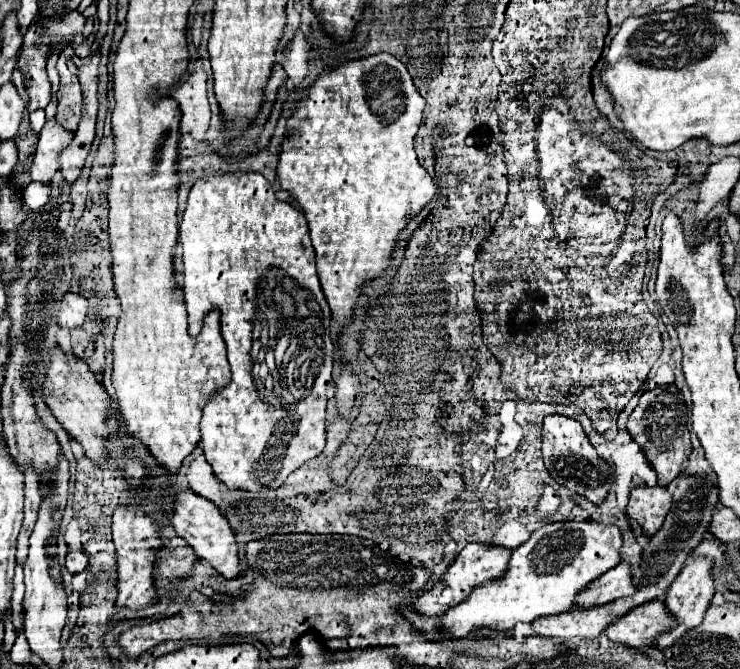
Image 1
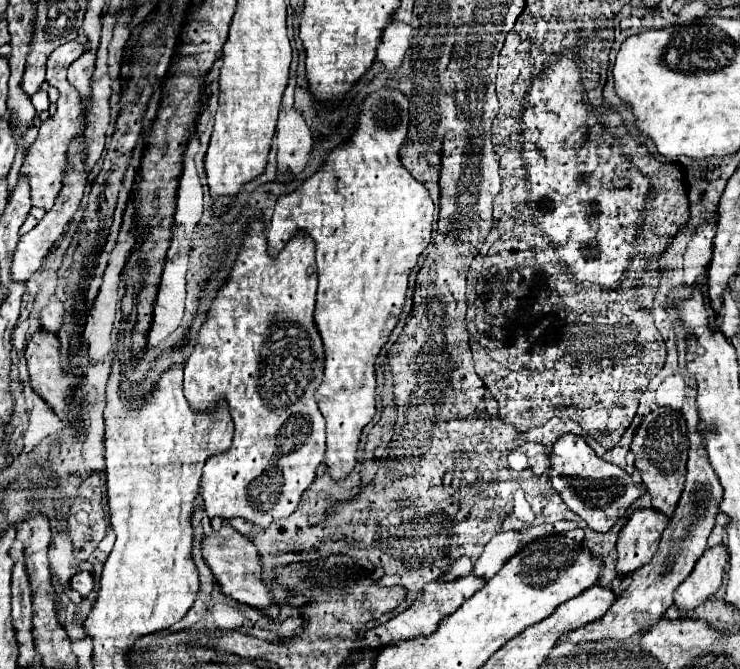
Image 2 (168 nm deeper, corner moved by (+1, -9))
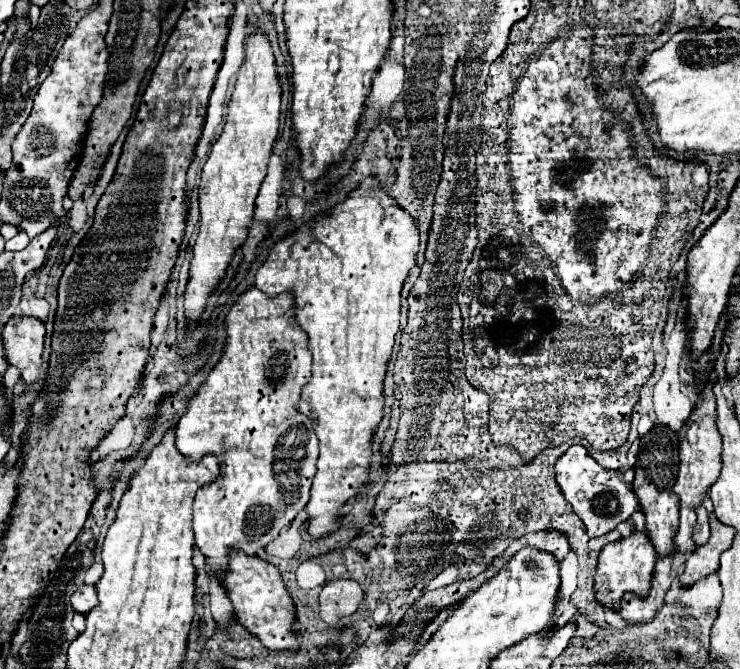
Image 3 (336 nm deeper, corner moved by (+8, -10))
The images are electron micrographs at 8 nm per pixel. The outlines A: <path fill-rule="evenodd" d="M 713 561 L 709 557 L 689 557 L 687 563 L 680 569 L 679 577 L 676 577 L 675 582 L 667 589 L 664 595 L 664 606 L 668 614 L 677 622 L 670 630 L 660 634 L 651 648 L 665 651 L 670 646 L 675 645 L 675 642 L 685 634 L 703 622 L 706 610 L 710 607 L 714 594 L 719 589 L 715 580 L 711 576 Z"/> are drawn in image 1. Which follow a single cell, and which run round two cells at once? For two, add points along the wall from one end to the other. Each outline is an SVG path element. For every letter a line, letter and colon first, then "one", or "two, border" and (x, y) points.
A: one

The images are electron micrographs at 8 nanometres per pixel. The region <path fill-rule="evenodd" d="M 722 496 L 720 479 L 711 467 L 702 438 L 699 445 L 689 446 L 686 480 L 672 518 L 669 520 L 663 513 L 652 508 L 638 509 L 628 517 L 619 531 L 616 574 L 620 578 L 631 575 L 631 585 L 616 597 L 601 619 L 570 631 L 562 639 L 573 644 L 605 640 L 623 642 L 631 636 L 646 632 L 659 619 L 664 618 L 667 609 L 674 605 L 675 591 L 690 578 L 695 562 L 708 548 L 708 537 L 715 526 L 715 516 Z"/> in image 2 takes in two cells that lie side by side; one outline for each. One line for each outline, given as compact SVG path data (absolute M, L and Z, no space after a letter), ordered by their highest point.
M702 438L699 445L689 446L683 492L672 518L663 531L658 551L651 563L631 574L631 585L623 591L622 595L616 597L615 602L601 619L570 631L562 639L573 644L605 640L623 642L631 636L646 632L648 628L655 626L659 619L664 618L667 609L674 605L675 591L690 578L695 562L698 562L708 548L708 537L715 526L715 516L722 496L720 479L711 467L704 438Z
M652 508L638 509L628 517L616 542L617 576L625 578L651 563L668 523L663 513Z

